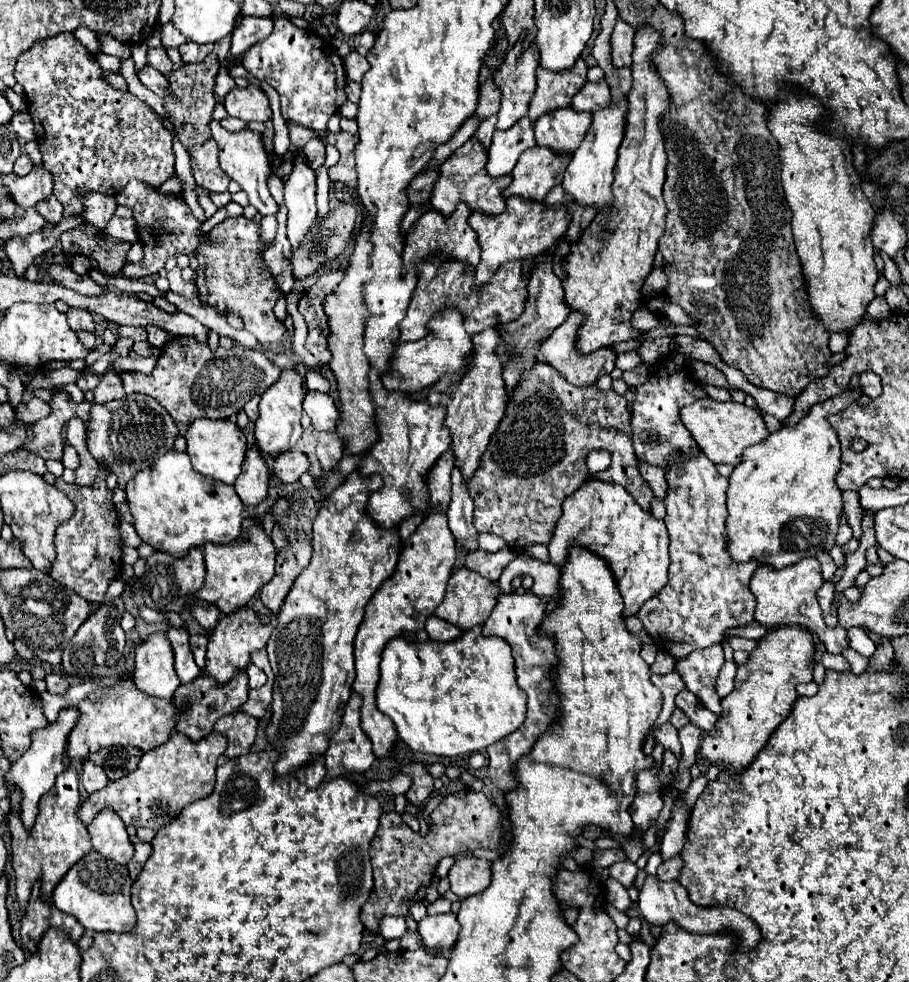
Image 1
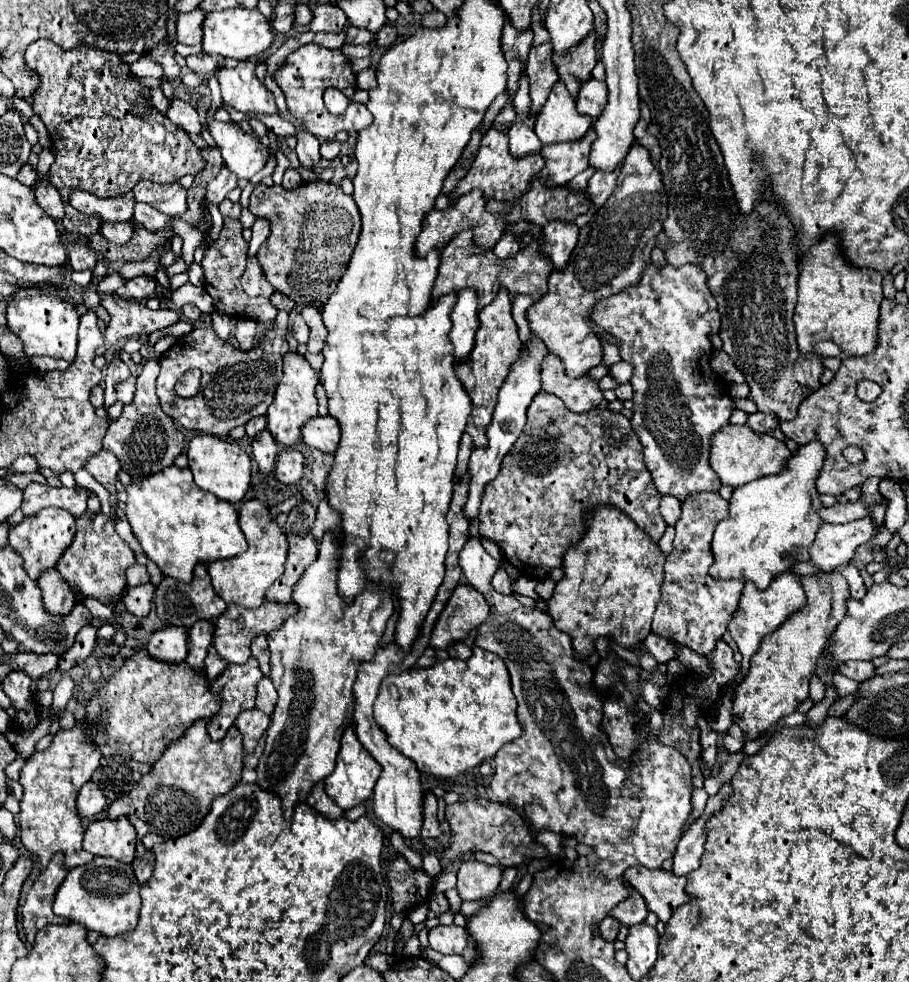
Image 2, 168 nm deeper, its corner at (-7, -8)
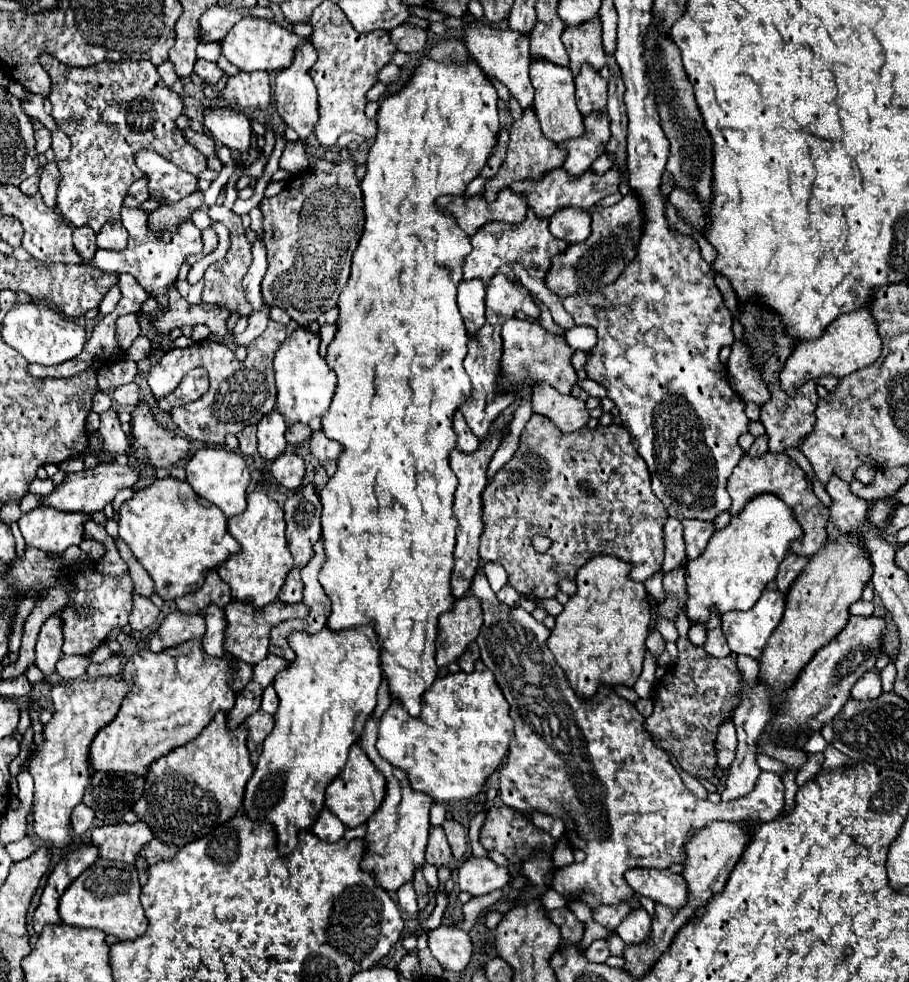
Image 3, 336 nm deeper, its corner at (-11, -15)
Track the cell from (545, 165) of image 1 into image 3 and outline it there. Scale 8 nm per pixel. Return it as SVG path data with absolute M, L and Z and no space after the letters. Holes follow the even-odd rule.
M606 111L604 115L586 115L584 127L586 133L580 139L560 145L566 151L566 161L562 169L570 177L580 177L582 173L586 173L592 161L604 153L604 147L610 139L610 117Z

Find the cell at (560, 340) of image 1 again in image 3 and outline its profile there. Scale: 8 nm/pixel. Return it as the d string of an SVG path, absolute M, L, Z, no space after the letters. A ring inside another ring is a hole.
M546 381L534 385L532 411L550 417L556 423L556 427L566 433L584 427L590 419L590 411L586 409L584 401L572 395L560 395Z

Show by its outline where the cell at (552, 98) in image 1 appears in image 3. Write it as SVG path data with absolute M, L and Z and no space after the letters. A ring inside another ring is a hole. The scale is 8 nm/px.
M600 19L584 23L584 27L574 27L572 31L562 33L562 43L570 55L570 69L576 75L584 63L590 63L594 71L606 65L602 51L602 25Z

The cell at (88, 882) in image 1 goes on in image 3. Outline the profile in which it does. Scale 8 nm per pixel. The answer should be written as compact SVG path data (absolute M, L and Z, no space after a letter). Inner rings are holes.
M98 859L64 891L58 913L66 925L94 927L118 939L130 941L142 937L148 927L146 915L140 905L140 883L136 867L126 863L112 863L108 859Z

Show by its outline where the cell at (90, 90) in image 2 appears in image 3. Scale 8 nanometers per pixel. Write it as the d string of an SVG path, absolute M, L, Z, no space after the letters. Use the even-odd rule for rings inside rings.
M42 53L40 63L52 79L52 91L48 95L52 103L52 117L72 141L70 155L58 163L58 211L70 225L90 227L94 233L100 233L106 223L120 223L120 209L128 187L136 179L144 177L144 173L134 163L136 153L142 149L156 151L158 155L192 175L198 175L206 169L206 157L188 141L184 141L182 131L176 127L176 117L184 109L180 95L172 93L164 83L160 83L156 67L150 61L126 59L120 63L102 61L92 67L68 67L50 53Z

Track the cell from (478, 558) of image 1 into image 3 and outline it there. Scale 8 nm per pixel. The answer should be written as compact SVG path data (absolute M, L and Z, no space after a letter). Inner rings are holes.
M510 585L502 587L496 595L498 595L498 599L500 599L502 603L506 603L506 605L510 605L510 607L516 607L516 605L518 605L518 599L520 599L520 593L518 593L514 587L510 587Z

